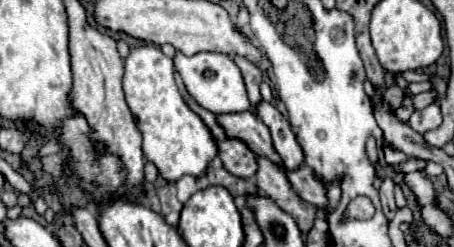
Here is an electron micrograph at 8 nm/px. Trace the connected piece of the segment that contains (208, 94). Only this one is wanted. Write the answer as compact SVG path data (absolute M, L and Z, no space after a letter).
M176 53L174 57L174 67L176 71L182 75L182 81L188 89L188 93L192 95L192 99L208 109L210 113L240 113L240 111L248 111L252 105L248 101L246 95L246 87L244 87L244 79L240 75L240 69L236 67L236 63L224 55L224 53L196 53L196 55L184 55L184 53Z

